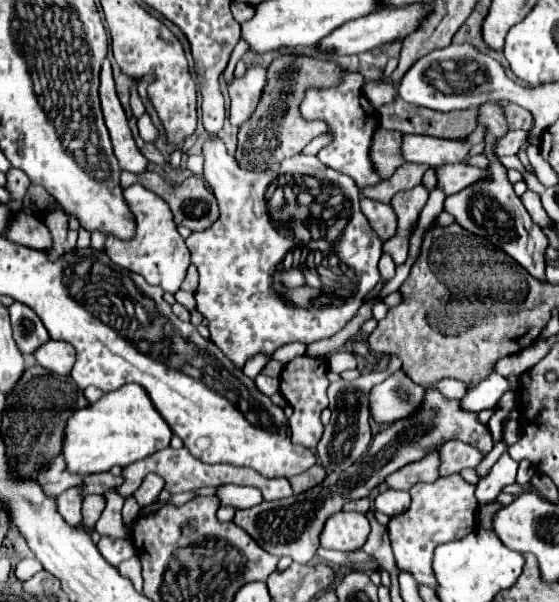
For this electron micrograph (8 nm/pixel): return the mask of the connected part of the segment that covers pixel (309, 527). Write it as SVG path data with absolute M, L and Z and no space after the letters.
M425 388L423 406L411 414L411 418L403 418L401 422L393 422L391 426L383 428L373 438L369 450L351 468L343 472L331 472L323 484L307 490L305 494L297 494L297 500L291 496L275 502L261 502L247 510L237 510L233 522L239 528L247 530L247 534L251 534L251 538L255 538L255 542L269 554L291 556L295 562L307 564L313 560L319 548L319 534L331 514L339 512L347 500L369 496L369 492L379 486L387 474L419 458L425 458L433 446L439 446L447 440L461 440L469 442L471 446L479 446L479 452L485 456L493 448L491 430L479 420L477 412L463 410L461 400L451 400L437 388Z

